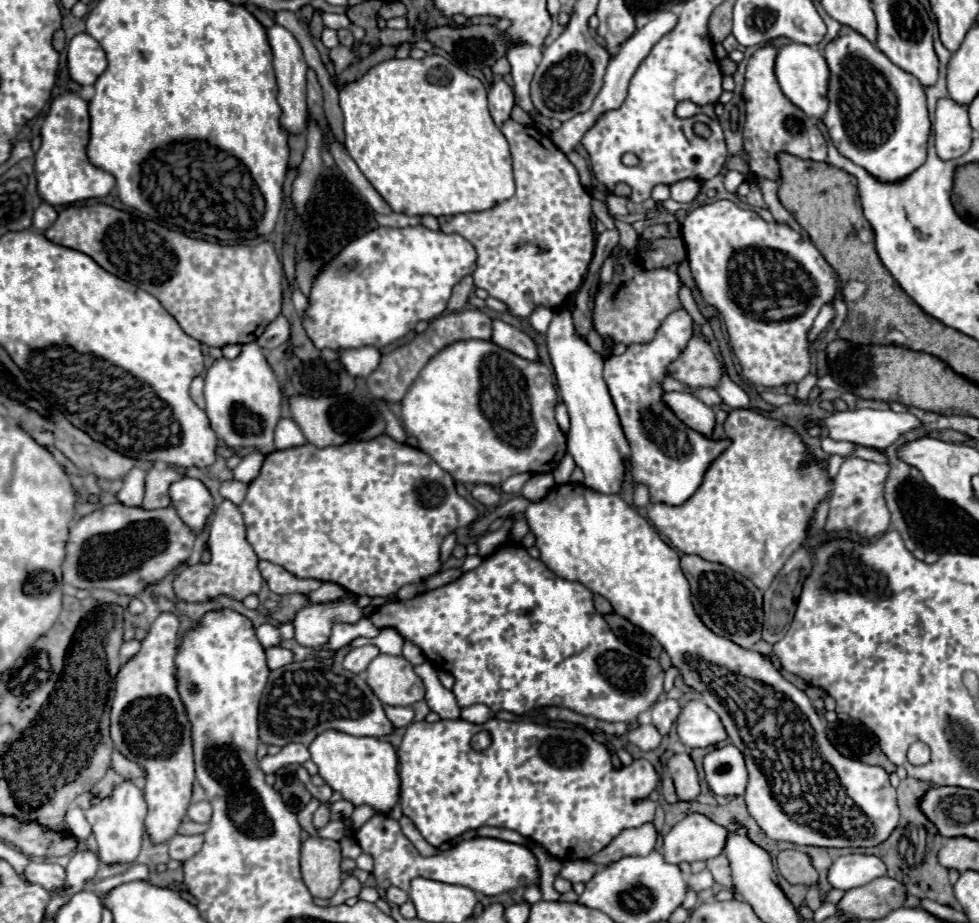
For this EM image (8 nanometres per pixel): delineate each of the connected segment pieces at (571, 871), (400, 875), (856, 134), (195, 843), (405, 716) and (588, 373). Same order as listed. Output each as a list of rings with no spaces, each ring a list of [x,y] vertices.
[[[578,859],[578,861],[564,861],[562,869],[560,869],[560,877],[568,879],[570,883],[586,883],[588,879],[592,879],[592,875],[598,871],[598,863],[592,863],[592,861],[584,861],[584,859]]]
[[[376,815],[368,819],[360,829],[354,831],[354,841],[360,845],[364,853],[374,857],[374,871],[378,885],[382,889],[396,885],[402,891],[410,889],[410,881],[414,877],[434,879],[442,883],[454,883],[470,887],[476,893],[484,893],[488,897],[500,895],[504,891],[512,891],[518,887],[526,887],[528,883],[538,883],[540,871],[534,853],[528,847],[506,843],[500,839],[484,839],[474,837],[456,843],[452,849],[440,851],[438,855],[424,857],[416,851],[416,847],[404,837],[400,825],[390,815]]]
[[[842,27],[838,37],[830,41],[824,49],[824,59],[830,69],[830,83],[828,83],[828,111],[822,117],[828,135],[836,149],[852,159],[856,165],[864,167],[872,175],[884,181],[902,179],[910,175],[916,167],[920,167],[926,159],[926,143],[930,135],[930,119],[926,109],[926,93],[922,83],[894,65],[876,45],[872,45],[864,35],[854,31],[852,27]]]
[[[174,835],[168,841],[168,849],[170,849],[170,857],[184,863],[186,859],[190,859],[192,855],[196,855],[202,849],[204,837],[202,835],[192,835],[192,837],[184,837],[184,835]]]
[[[384,705],[384,711],[396,727],[402,727],[402,721],[412,721],[414,719],[414,709],[412,707],[388,707],[388,705]]]
[[[558,309],[546,333],[550,359],[554,365],[558,389],[562,401],[568,407],[570,431],[568,431],[568,453],[576,465],[584,471],[584,485],[598,493],[618,495],[624,483],[624,465],[630,455],[630,445],[624,437],[616,407],[602,379],[602,357],[596,355],[586,341],[576,337],[572,315],[568,309]]]

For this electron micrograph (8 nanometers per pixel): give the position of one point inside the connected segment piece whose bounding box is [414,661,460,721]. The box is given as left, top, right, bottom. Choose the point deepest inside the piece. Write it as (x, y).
(440, 700)

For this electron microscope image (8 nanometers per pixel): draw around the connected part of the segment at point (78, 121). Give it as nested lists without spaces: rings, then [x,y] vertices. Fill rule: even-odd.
[[[74,91],[60,93],[52,103],[50,111],[40,129],[42,145],[36,153],[36,179],[38,179],[38,195],[50,205],[68,205],[84,199],[96,199],[110,193],[116,179],[94,167],[86,157],[86,147],[90,141],[90,113],[88,103]]]

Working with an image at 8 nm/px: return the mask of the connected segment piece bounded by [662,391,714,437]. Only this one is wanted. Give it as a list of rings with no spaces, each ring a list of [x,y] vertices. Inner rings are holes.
[[[672,391],[672,393],[664,393],[662,401],[690,429],[694,429],[706,437],[712,435],[714,411],[706,403],[702,403],[696,395],[686,393],[686,391],[682,391],[682,393]]]

